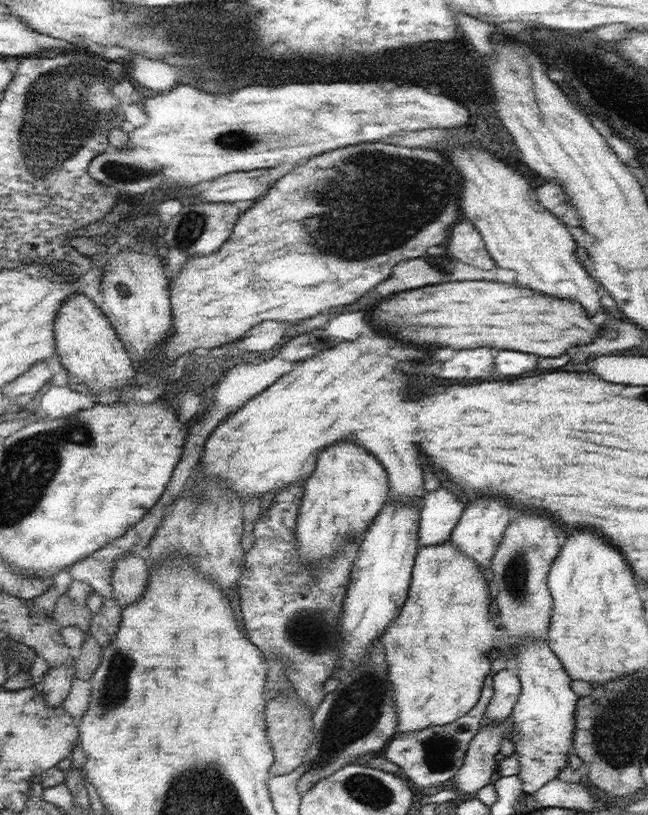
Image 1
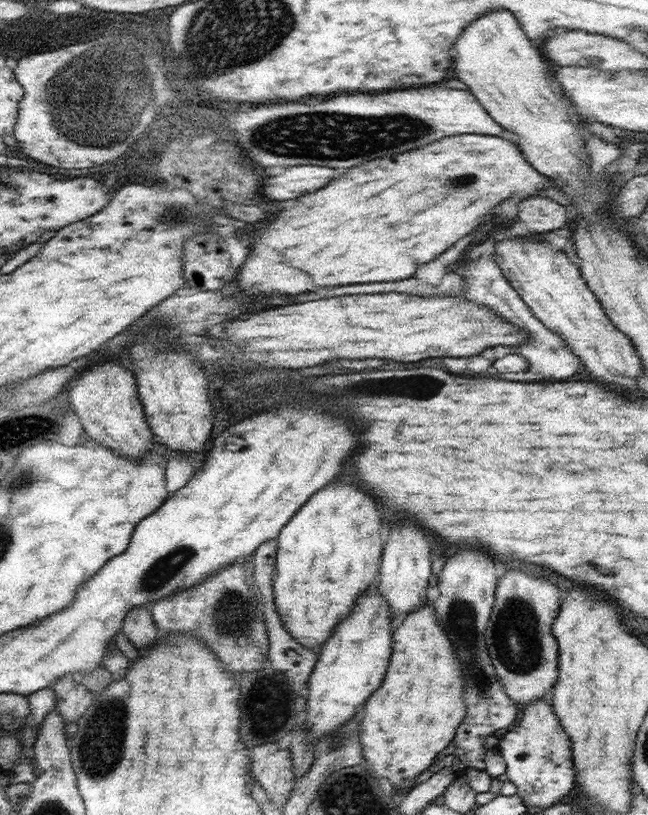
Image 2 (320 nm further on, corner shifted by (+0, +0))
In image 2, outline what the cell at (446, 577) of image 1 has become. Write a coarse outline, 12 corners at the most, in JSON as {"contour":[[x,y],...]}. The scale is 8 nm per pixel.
{"contour":[[427,601],[392,635],[360,744],[409,790],[466,716],[461,664]]}

